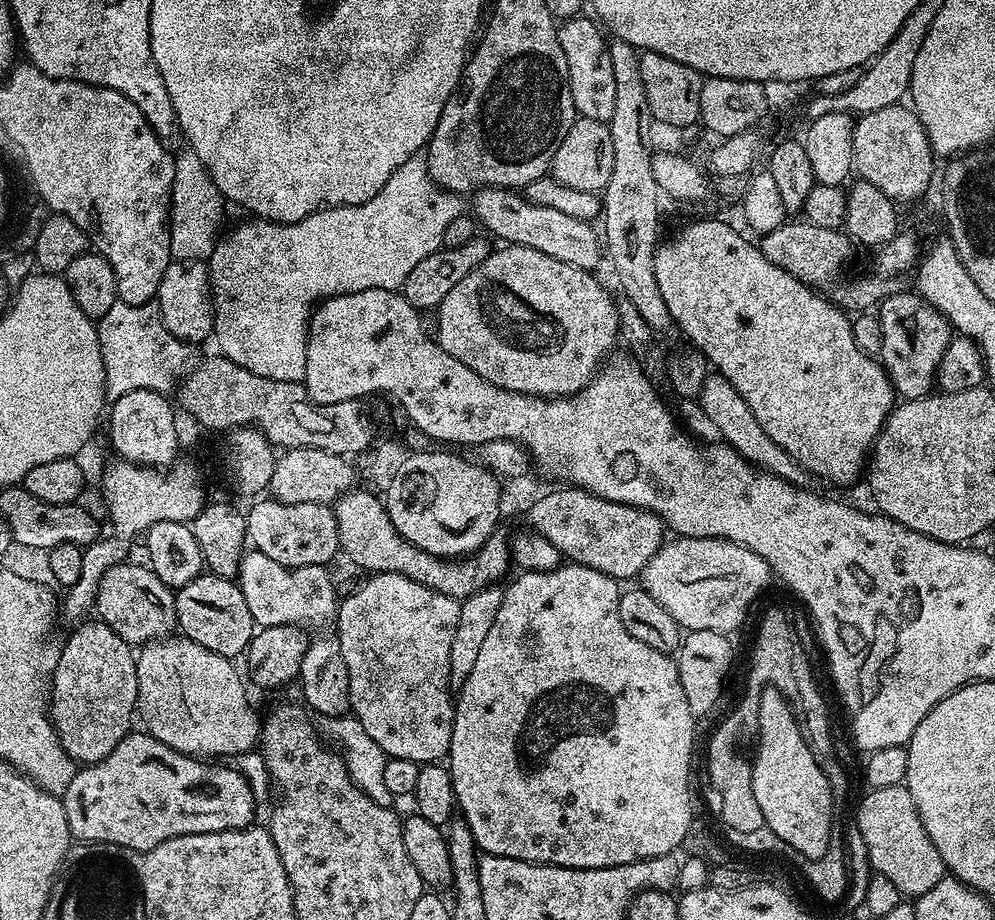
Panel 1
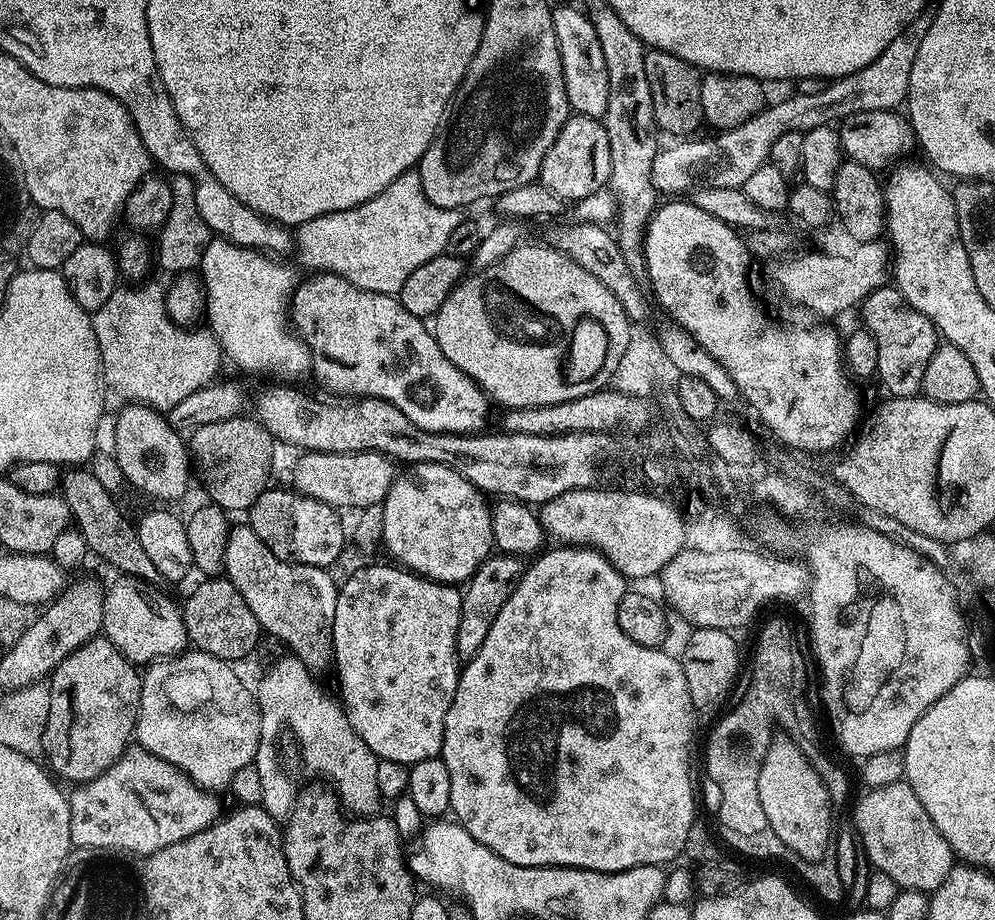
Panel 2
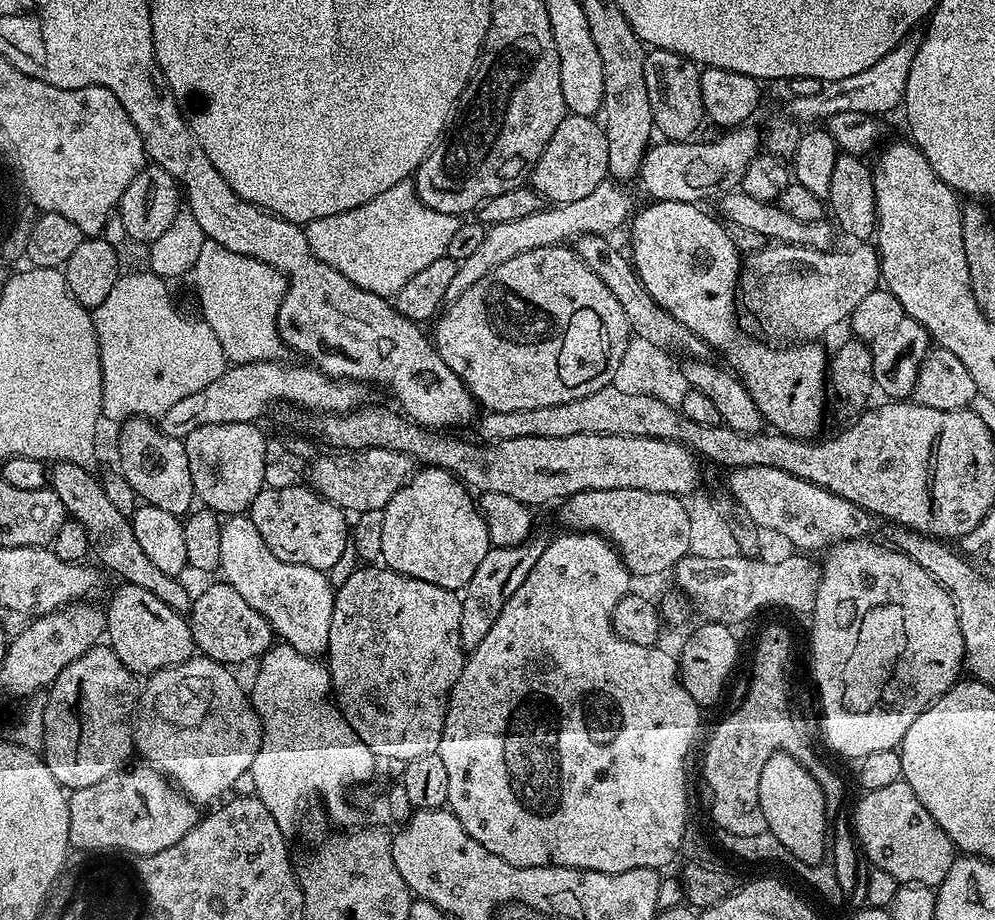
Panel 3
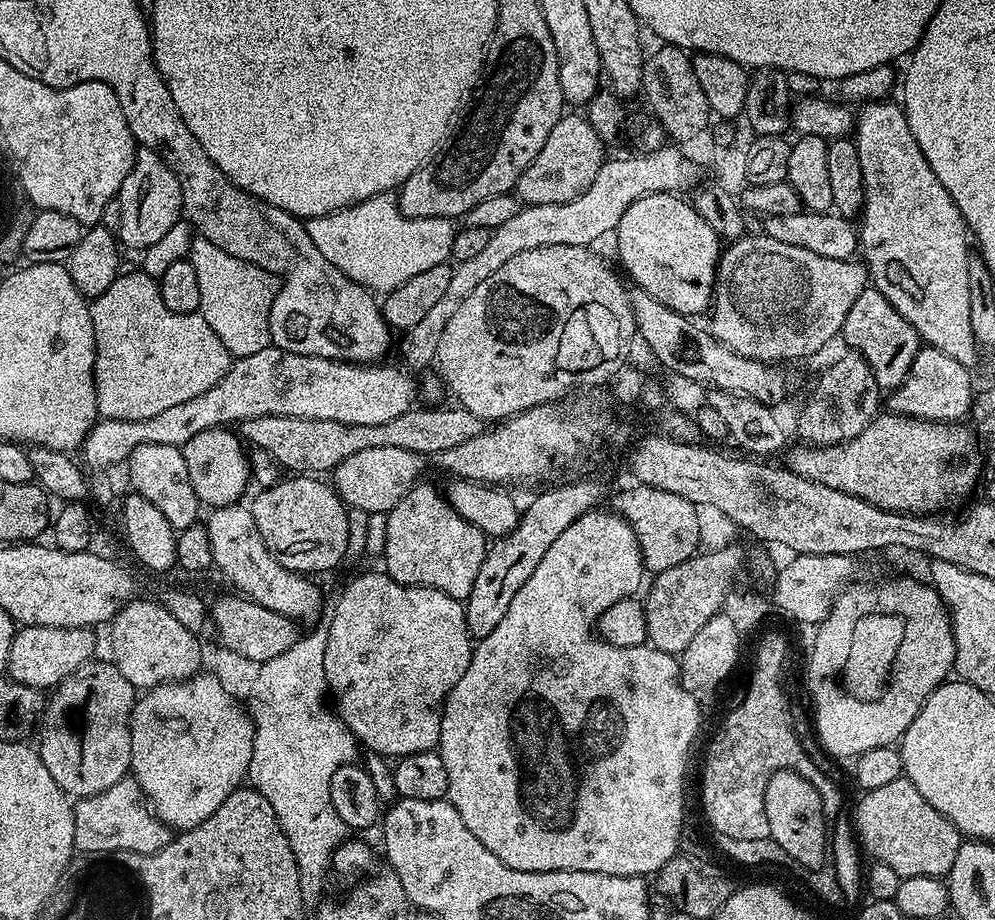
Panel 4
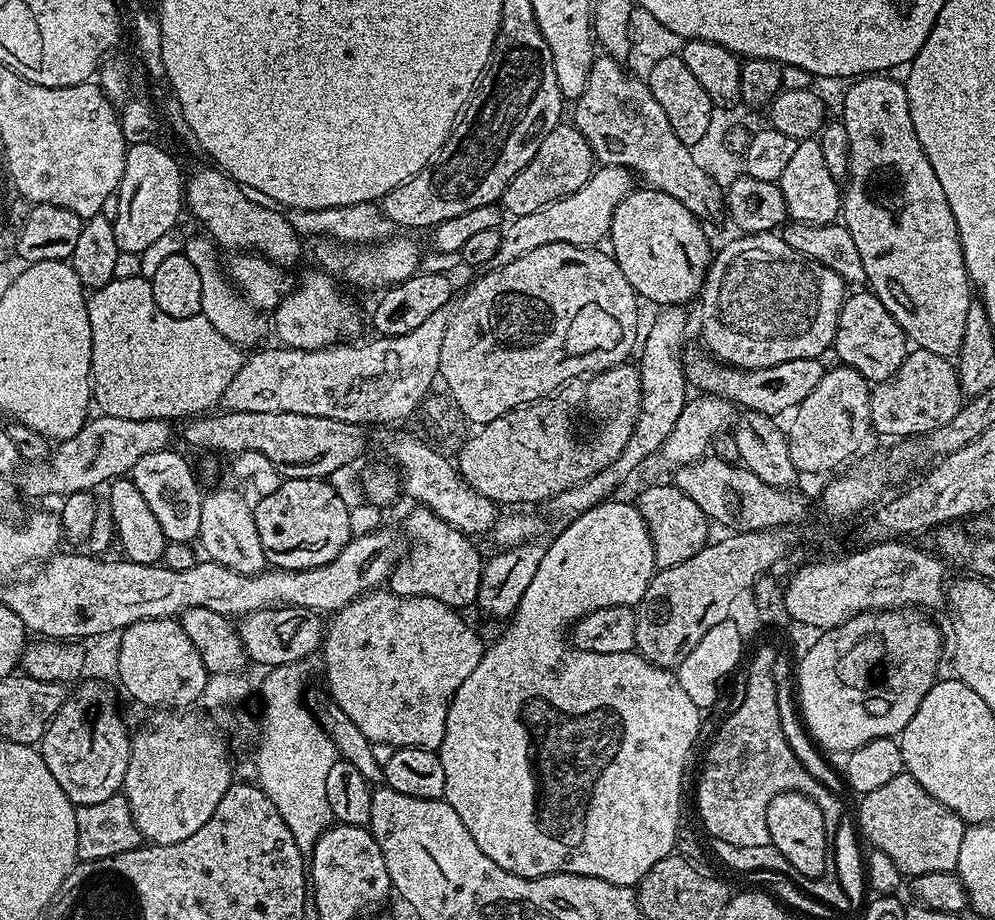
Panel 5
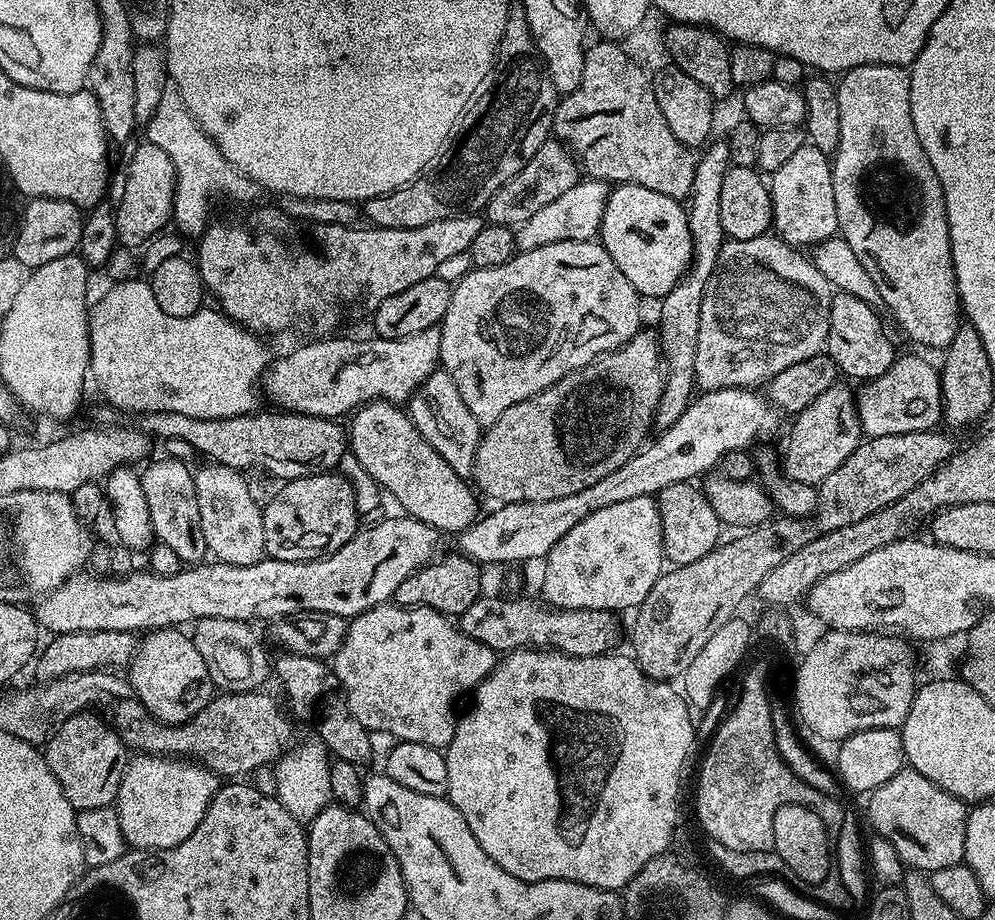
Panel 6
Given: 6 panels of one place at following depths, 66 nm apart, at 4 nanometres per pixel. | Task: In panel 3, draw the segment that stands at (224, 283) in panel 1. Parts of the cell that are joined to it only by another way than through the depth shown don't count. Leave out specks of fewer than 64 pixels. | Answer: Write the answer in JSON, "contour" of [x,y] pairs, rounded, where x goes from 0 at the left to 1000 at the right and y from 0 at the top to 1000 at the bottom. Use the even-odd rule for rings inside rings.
{"contour":[[[409,195],[384,207],[364,224],[313,239],[306,254],[315,277],[328,289],[340,293],[364,315],[394,324],[420,293],[428,293],[432,285],[449,275],[452,258],[463,241],[462,235],[432,228],[420,215],[417,199]],[[206,263],[195,290],[196,298],[197,317],[201,321],[200,342],[209,351],[211,359],[215,359],[215,367],[219,367],[226,388],[233,396],[262,396],[268,391],[280,392],[284,388],[281,386],[287,383],[287,375],[277,353],[287,312],[284,296],[278,296],[270,287],[264,287],[253,278],[244,278],[227,272],[221,265]]]}

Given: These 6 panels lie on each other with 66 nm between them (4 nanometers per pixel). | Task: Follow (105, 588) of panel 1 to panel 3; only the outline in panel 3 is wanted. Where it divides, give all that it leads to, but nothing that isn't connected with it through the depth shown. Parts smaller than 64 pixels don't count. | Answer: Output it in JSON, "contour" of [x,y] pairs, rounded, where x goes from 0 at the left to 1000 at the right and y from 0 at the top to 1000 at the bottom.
{"contour":[[[122,634],[107,658],[107,696],[119,715],[136,733],[152,733],[172,722],[181,722],[195,711],[188,673],[143,637]]]}

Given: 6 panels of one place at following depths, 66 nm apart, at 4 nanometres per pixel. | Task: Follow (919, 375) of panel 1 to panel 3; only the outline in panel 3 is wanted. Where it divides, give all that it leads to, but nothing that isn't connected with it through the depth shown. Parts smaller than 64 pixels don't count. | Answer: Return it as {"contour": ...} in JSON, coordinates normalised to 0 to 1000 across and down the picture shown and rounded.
{"contour":[[[883,311],[863,328],[854,345],[854,353],[859,368],[872,371],[872,379],[876,382],[879,421],[889,426],[889,432],[905,437],[916,432],[921,424],[921,412],[925,405],[927,393],[935,382],[935,366],[926,352],[921,349],[898,324],[891,312]]]}

